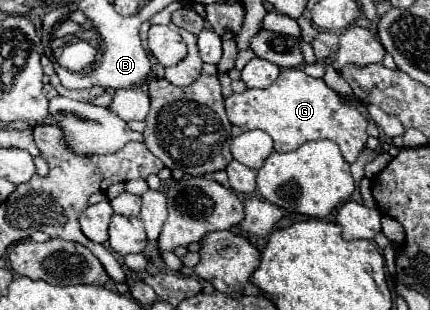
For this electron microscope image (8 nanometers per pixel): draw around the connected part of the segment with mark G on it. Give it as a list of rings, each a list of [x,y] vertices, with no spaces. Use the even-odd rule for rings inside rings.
[[[283,69],[277,81],[267,89],[245,89],[225,99],[227,117],[241,129],[263,129],[275,141],[275,151],[295,151],[305,141],[335,141],[347,163],[355,163],[367,141],[367,119],[357,105],[343,101],[323,79],[303,73],[303,69]]]

